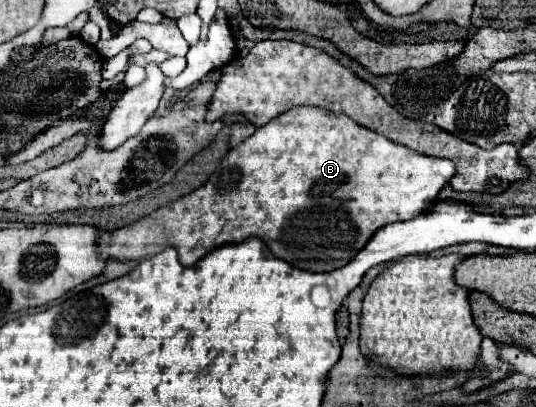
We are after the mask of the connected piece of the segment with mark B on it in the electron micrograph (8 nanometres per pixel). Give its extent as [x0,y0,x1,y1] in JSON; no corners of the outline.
[98,107,456,273]

